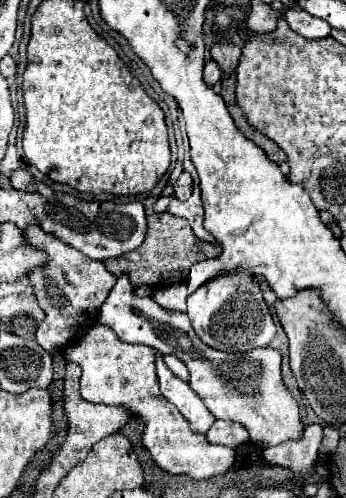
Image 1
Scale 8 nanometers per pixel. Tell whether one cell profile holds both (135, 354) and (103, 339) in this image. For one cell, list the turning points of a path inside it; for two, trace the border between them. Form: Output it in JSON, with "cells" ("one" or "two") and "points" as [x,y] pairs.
{"cells":"one","points":[[118,346]]}

